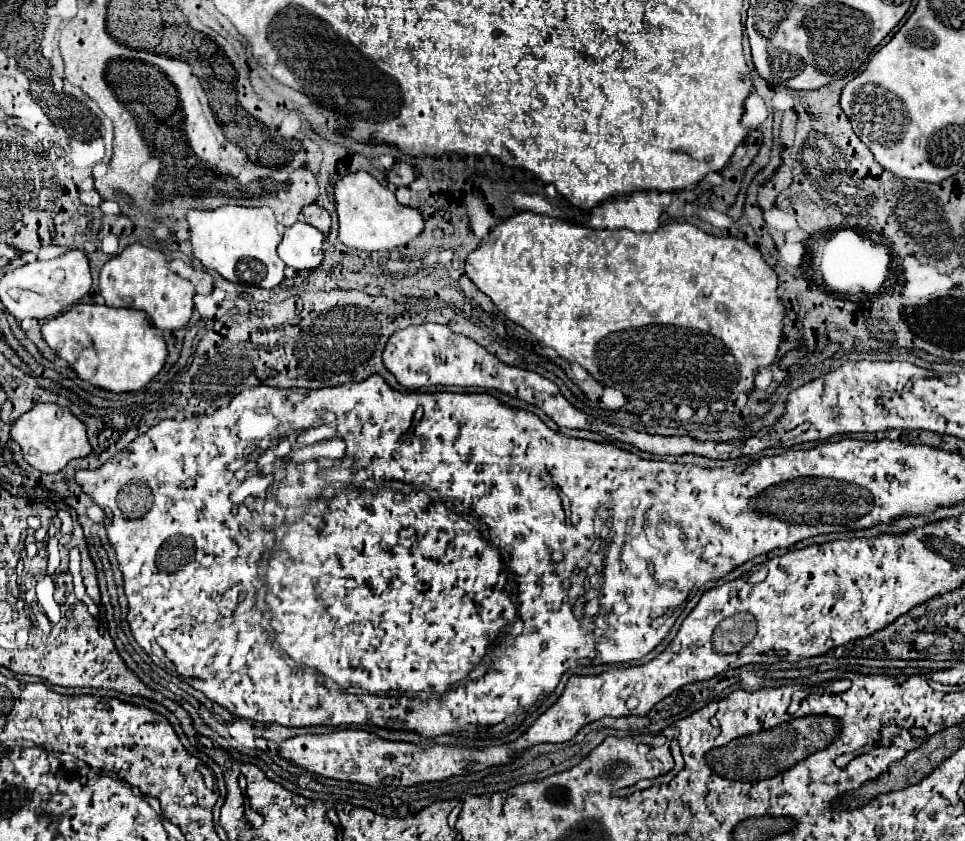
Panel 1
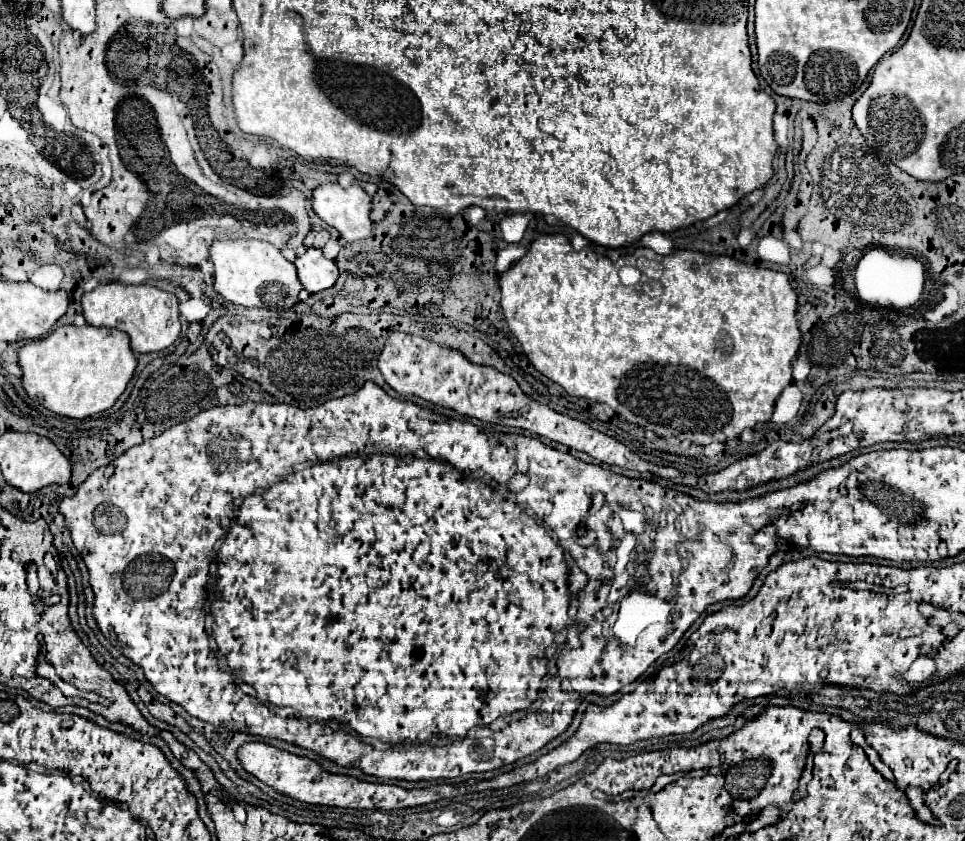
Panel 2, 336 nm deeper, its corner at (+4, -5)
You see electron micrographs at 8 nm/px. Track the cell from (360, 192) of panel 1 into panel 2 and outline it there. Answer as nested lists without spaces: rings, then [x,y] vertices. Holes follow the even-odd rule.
[[[326,183],[326,185],[316,187],[312,191],[312,209],[324,223],[334,227],[346,241],[358,241],[372,235],[374,223],[368,219],[370,209],[372,209],[372,199],[358,185],[342,187],[338,183]]]

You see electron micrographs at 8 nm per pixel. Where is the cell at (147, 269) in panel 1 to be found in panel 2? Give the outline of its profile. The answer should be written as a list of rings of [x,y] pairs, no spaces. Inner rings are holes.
[[[100,283],[94,291],[82,295],[82,315],[88,325],[114,327],[130,337],[134,353],[158,353],[170,347],[180,335],[178,299],[152,285]]]

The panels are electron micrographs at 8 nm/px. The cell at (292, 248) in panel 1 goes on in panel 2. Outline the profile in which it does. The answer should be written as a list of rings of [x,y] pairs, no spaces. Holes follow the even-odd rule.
[[[306,249],[304,255],[294,261],[298,277],[308,293],[320,293],[330,289],[338,281],[338,267],[334,261],[326,259],[322,249]]]

